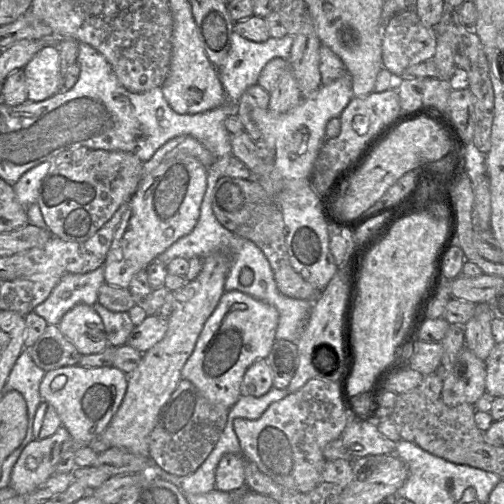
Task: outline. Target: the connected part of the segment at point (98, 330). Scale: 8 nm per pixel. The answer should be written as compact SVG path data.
M76 305L57 327L82 355L98 354L109 346L105 326L93 306Z

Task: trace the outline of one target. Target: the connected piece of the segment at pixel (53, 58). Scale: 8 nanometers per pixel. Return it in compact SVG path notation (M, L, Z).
M44 46L23 68L27 78L28 100L40 102L62 90L58 50Z

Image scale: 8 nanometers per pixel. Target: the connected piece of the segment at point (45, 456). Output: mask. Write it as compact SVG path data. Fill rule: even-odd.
M64 426L48 438L31 441L16 461L8 486L20 495L34 491L54 474L55 466L72 444Z

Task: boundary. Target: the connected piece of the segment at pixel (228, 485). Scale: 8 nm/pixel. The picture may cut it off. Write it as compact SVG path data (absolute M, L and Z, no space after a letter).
M225 454L216 469L215 487L219 491L242 491L245 485L245 458L242 454Z

